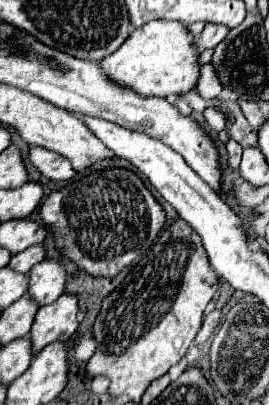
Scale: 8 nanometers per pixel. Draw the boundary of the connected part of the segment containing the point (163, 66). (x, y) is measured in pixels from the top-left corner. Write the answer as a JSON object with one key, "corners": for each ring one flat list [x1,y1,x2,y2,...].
{"corners":[[152,21,136,31,130,33,124,45,106,57,100,63,104,73,120,83,136,89,142,97,170,97,170,95,184,95,196,89,200,79,200,63,198,63,198,49,194,39,188,33,188,27,180,21]]}

